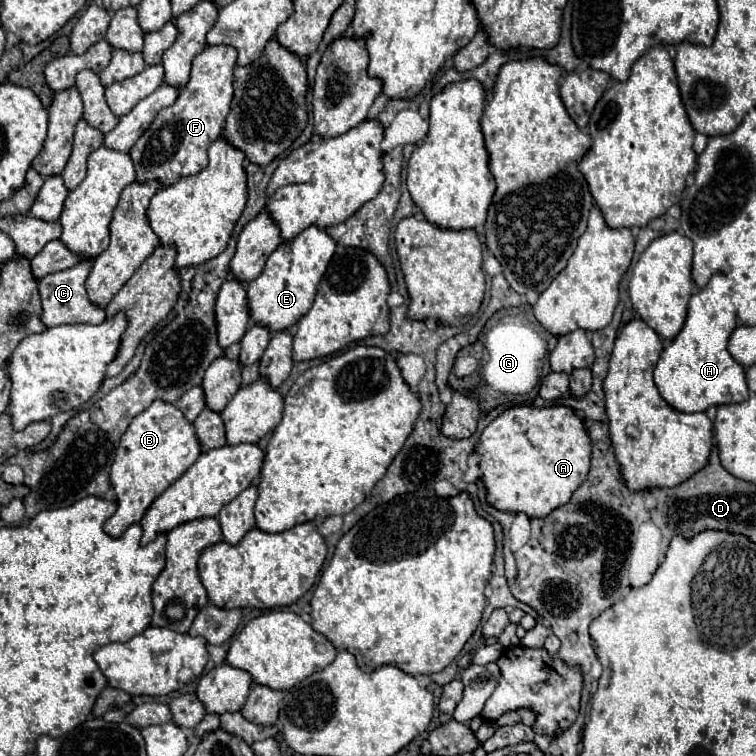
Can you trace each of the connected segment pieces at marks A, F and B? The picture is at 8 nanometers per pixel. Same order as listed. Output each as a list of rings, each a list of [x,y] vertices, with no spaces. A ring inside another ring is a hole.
[[[516,405],[498,415],[480,435],[476,451],[482,455],[480,471],[482,481],[488,491],[488,503],[500,511],[526,513],[528,517],[544,519],[548,513],[566,505],[572,493],[586,481],[590,469],[592,441],[588,437],[584,421],[574,413],[574,409],[564,405]]]
[[[210,45],[194,57],[190,81],[180,89],[176,103],[162,109],[130,149],[130,159],[136,169],[138,183],[158,181],[172,185],[178,177],[200,173],[200,169],[208,165],[206,149],[222,135],[222,127],[230,111],[236,57],[236,49],[228,45]]]
[[[156,399],[148,409],[132,419],[126,433],[120,439],[116,457],[110,471],[110,481],[116,491],[116,513],[104,523],[104,531],[112,537],[120,537],[132,523],[138,523],[152,501],[168,487],[196,457],[202,453],[194,425],[182,415],[174,403]]]

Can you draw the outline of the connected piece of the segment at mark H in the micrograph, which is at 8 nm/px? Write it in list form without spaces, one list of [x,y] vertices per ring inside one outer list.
[[[716,273],[706,287],[692,295],[682,331],[664,347],[660,361],[654,367],[654,383],[660,395],[674,409],[684,413],[698,413],[712,405],[742,403],[748,399],[744,369],[726,349],[736,325],[738,317],[730,297],[728,279],[724,273]]]

